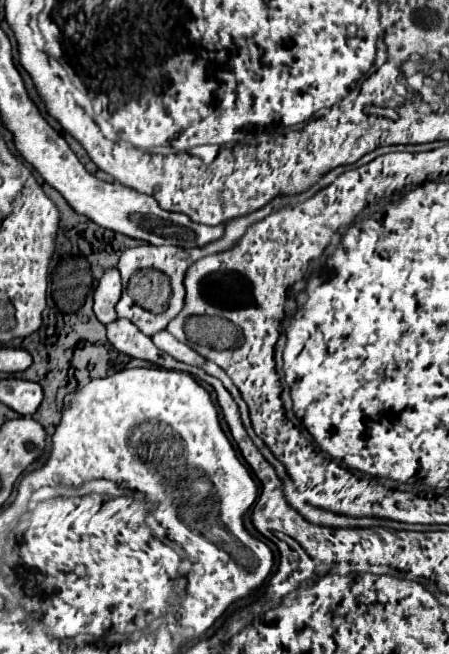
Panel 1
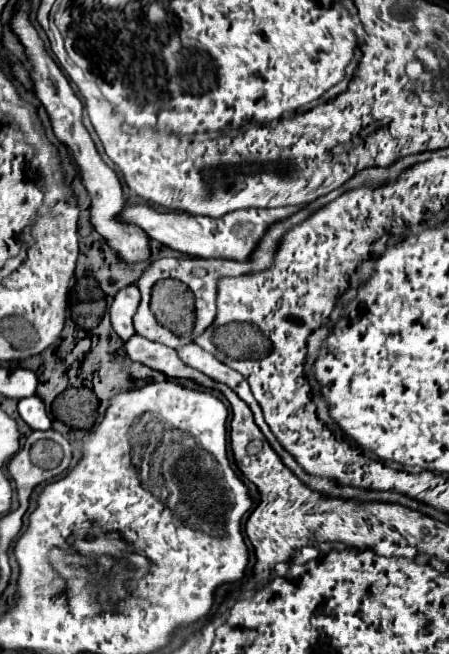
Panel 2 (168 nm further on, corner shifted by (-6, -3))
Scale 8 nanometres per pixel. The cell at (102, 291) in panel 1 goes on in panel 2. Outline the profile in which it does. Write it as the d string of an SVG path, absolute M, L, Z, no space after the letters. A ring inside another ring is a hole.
M127 286L123 290L119 290L119 294L115 296L113 304L111 304L111 324L113 330L123 338L129 340L135 334L133 328L133 316L135 310L139 306L139 288L137 286Z

